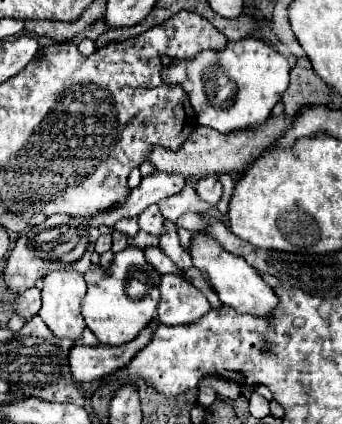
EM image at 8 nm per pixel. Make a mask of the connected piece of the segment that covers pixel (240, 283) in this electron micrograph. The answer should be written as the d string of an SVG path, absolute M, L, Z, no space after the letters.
M195 232L191 238L191 246L189 246L189 254L193 260L193 266L207 276L211 288L217 292L219 300L225 306L235 308L237 312L245 312L245 314L257 314L261 318L273 314L275 304L277 304L277 296L273 294L273 290L263 282L263 278L259 276L257 270L253 270L251 266L247 266L245 258L229 254L219 242L213 242L213 238L205 238L205 234Z

